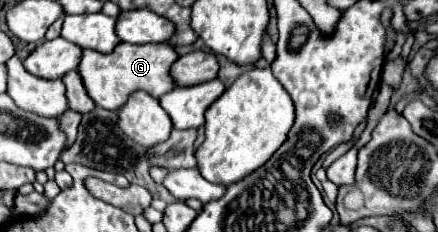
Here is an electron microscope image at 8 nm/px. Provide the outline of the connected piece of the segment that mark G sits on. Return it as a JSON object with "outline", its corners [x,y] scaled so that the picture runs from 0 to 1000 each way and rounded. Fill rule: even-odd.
{"outline":[[[269,185],[269,203],[247,237],[219,228],[210,211],[192,211],[187,263],[178,280],[178,315],[183,315],[196,401],[205,409],[210,435],[237,470],[265,478],[283,453],[283,427],[292,427],[292,409],[311,384],[329,384],[347,418],[365,418],[365,409],[393,392],[397,349],[393,349],[384,297],[402,263],[402,246],[406,246],[406,228],[384,185],[365,185],[365,194]]]}

